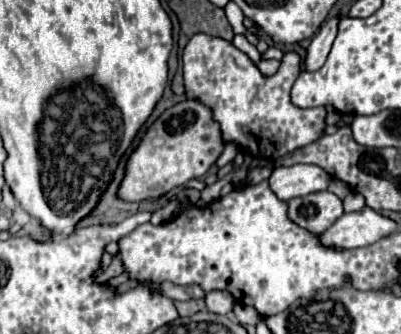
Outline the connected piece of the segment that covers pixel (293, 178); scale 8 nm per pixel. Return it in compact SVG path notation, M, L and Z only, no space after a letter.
M293 164L273 168L269 176L269 188L279 200L291 200L297 196L305 196L309 192L327 190L331 176L313 164Z

